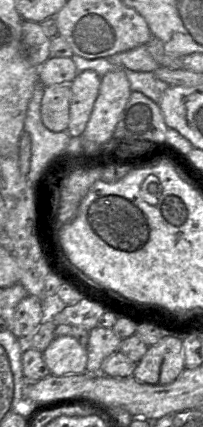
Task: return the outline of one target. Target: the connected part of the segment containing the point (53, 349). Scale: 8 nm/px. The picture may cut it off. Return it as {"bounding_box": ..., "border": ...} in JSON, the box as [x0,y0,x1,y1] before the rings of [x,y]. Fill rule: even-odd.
{"bounding_box":[42,336,87,376],"border":[[[72,336],[56,337],[42,353],[52,375],[64,376],[86,372],[87,348]]]}

